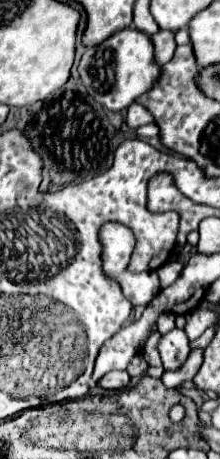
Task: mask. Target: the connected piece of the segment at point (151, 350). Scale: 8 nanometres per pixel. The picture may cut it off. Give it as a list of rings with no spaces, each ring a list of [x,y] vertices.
[[[155,333],[152,335],[145,344],[143,350],[143,357],[148,363],[149,367],[160,367],[162,366],[162,361],[157,349],[157,340],[160,334]]]

